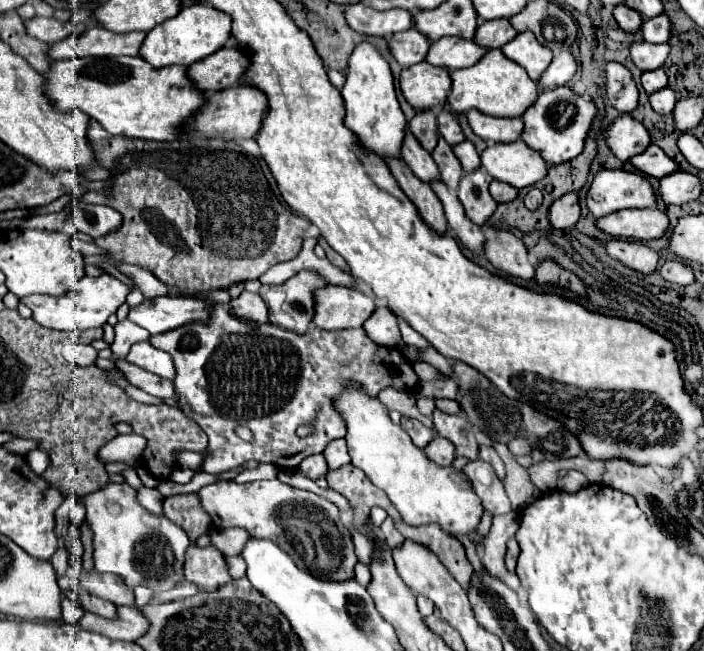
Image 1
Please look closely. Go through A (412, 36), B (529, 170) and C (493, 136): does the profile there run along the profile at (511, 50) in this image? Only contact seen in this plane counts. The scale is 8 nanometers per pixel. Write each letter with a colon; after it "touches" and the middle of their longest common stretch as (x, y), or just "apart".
A: apart
B: apart
C: apart

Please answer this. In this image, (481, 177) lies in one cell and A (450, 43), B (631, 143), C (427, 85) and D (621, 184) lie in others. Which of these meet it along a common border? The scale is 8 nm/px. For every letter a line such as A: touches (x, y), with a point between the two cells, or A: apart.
A: apart
B: apart
C: apart
D: apart

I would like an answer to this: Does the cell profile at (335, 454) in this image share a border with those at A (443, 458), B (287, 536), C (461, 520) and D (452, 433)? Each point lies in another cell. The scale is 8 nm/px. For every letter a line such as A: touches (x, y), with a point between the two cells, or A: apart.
A: apart
B: apart
C: touches (348, 450)
D: apart

